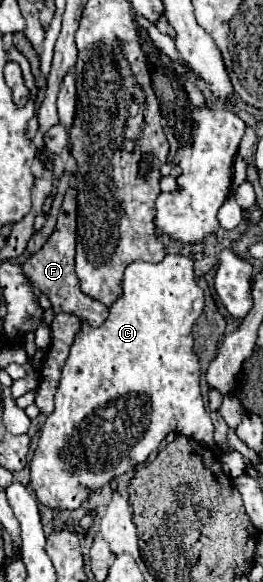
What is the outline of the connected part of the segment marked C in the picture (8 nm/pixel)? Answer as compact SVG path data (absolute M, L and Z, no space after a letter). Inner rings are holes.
M168 254L158 264L132 262L124 272L122 288L124 288L122 298L118 298L110 306L110 316L106 318L106 322L102 326L92 328L92 326L86 326L86 322L82 322L82 330L76 334L76 340L72 344L66 366L62 368L60 386L58 386L58 392L56 392L56 398L54 398L56 408L48 416L46 424L40 430L40 440L38 440L38 446L36 446L32 462L30 462L30 486L36 492L38 502L52 508L52 510L76 510L76 508L80 508L90 492L98 492L106 482L112 482L116 476L132 470L140 462L146 462L152 456L152 452L156 454L160 442L166 438L168 432L186 434L188 438L194 438L196 442L200 442L202 446L208 446L208 448L212 448L216 444L214 442L214 426L212 426L212 420L206 414L206 408L204 408L204 402L202 402L198 356L192 350L192 342L194 342L192 340L192 326L194 326L194 322L198 320L198 316L202 314L202 308L204 308L204 290L200 288L198 278L194 274L194 260L190 256L182 256L182 254Z

